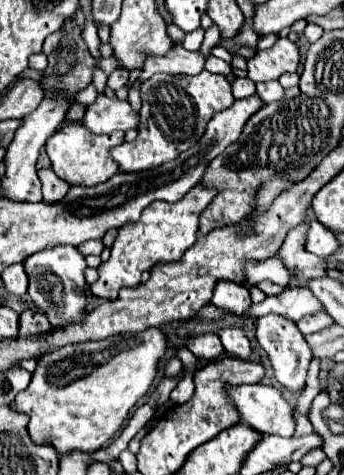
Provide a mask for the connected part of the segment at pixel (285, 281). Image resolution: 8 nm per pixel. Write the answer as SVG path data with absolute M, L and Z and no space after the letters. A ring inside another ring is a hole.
M278 253L264 261L246 261L244 277L248 285L258 285L260 281L272 281L284 289L290 287L292 281L292 275L286 269L284 261L278 257Z

